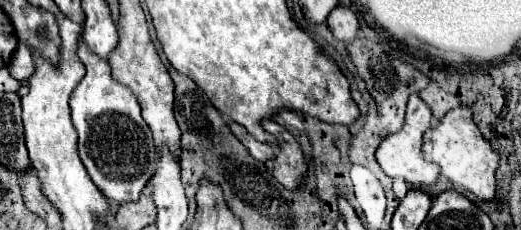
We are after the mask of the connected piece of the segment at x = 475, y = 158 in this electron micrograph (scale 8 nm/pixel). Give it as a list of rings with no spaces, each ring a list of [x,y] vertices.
[[[459,106],[443,116],[431,130],[423,136],[423,154],[429,162],[441,166],[441,174],[451,180],[455,186],[469,190],[477,200],[491,200],[495,194],[495,172],[499,166],[499,156],[491,150],[491,146],[483,140],[477,130],[471,110]]]

